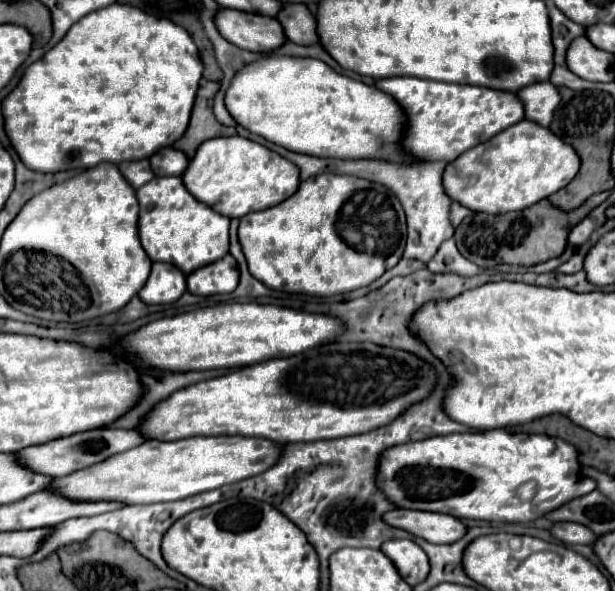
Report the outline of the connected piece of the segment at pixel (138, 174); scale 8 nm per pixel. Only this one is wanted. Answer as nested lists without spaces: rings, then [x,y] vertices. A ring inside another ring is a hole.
[[[148,160],[122,162],[122,164],[118,164],[118,170],[122,172],[122,176],[128,180],[128,184],[134,190],[138,190],[142,184],[146,184],[146,182],[150,182],[154,178],[154,172],[152,172]]]

